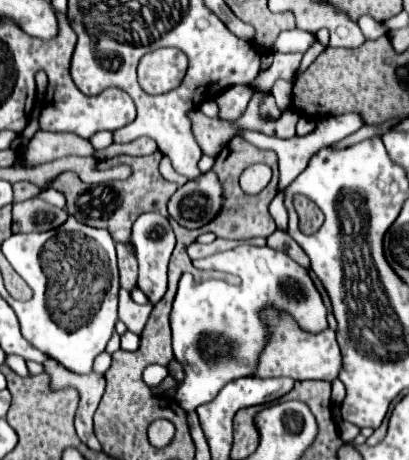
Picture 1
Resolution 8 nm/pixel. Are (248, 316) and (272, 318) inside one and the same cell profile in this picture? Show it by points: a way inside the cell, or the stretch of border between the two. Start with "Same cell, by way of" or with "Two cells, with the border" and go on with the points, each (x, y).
Two cells, with the border (267, 338), (266, 325), (261, 324), (259, 316), (259, 312), (262, 309), (265, 309), (267, 306), (274, 306), (276, 309), (290, 312), (292, 317)

